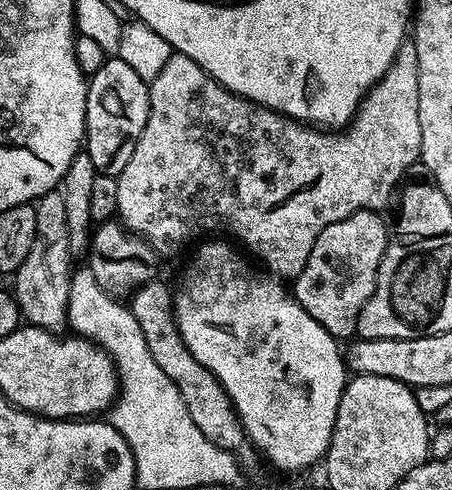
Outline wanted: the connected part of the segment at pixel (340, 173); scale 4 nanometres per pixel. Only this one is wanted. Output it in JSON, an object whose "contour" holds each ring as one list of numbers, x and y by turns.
{"contour":[[403,41,401,48,396,52,394,63,386,69,386,74,376,85,367,92,358,111,350,119,345,128,337,132,327,132,322,128,315,128,310,124,294,121,283,114,277,114,266,106,258,106,238,94,233,94,222,86,216,79,211,78,200,64,177,52,171,53,168,64,160,68,160,76,156,76,149,82,150,111,148,120,144,124,144,132,136,140,136,148,132,148,132,157,128,164,124,164,124,172,118,174,118,187,116,188,116,200,118,201,117,217,127,230,139,236,150,245,159,255,178,254,193,238,201,239,202,230,207,230,210,236,229,236,231,239,239,238,260,261,271,275,282,280,293,280,304,268,308,260,308,252,312,252,312,244,316,244,316,236,328,228,328,224,336,224,336,220,344,220,352,216,358,210,381,211,382,205,390,198,394,189,399,189,398,181,405,176,406,170,410,170,422,157,422,145,420,144,420,104,418,103,418,61,416,60,416,48,413,41]]}

